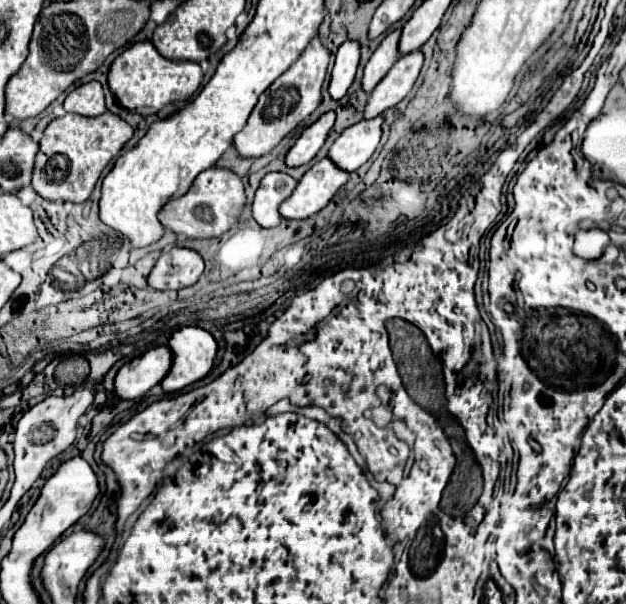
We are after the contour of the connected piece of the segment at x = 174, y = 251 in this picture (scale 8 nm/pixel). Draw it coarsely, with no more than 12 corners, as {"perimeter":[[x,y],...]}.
{"perimeter":[[172,247],[154,265],[150,287],[184,289],[204,271],[202,257]]}

